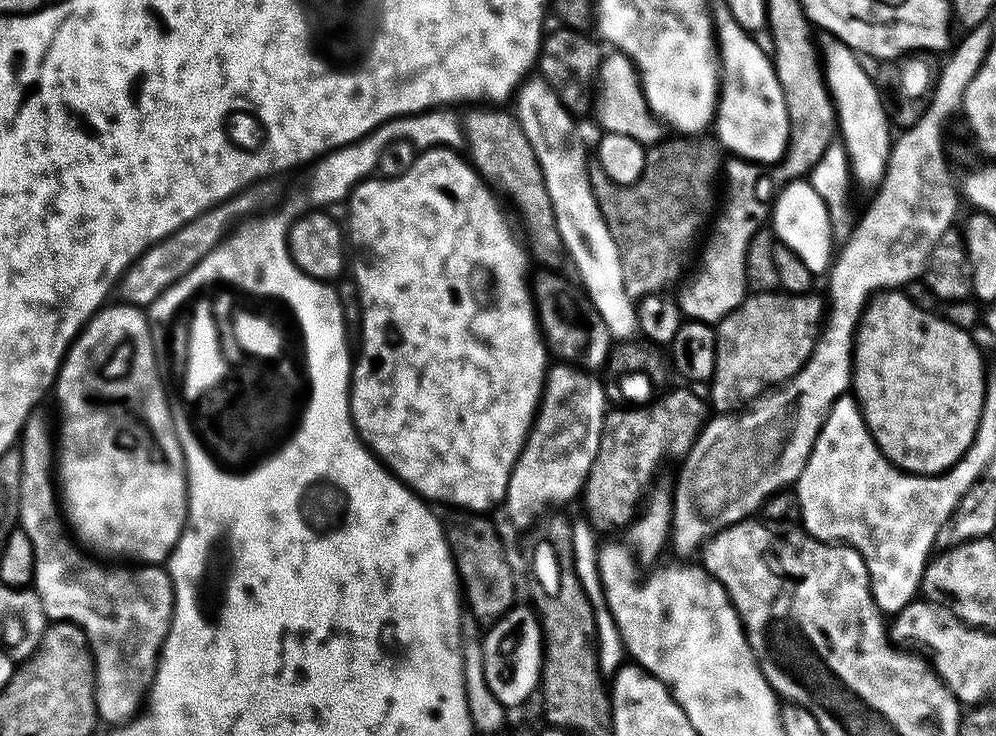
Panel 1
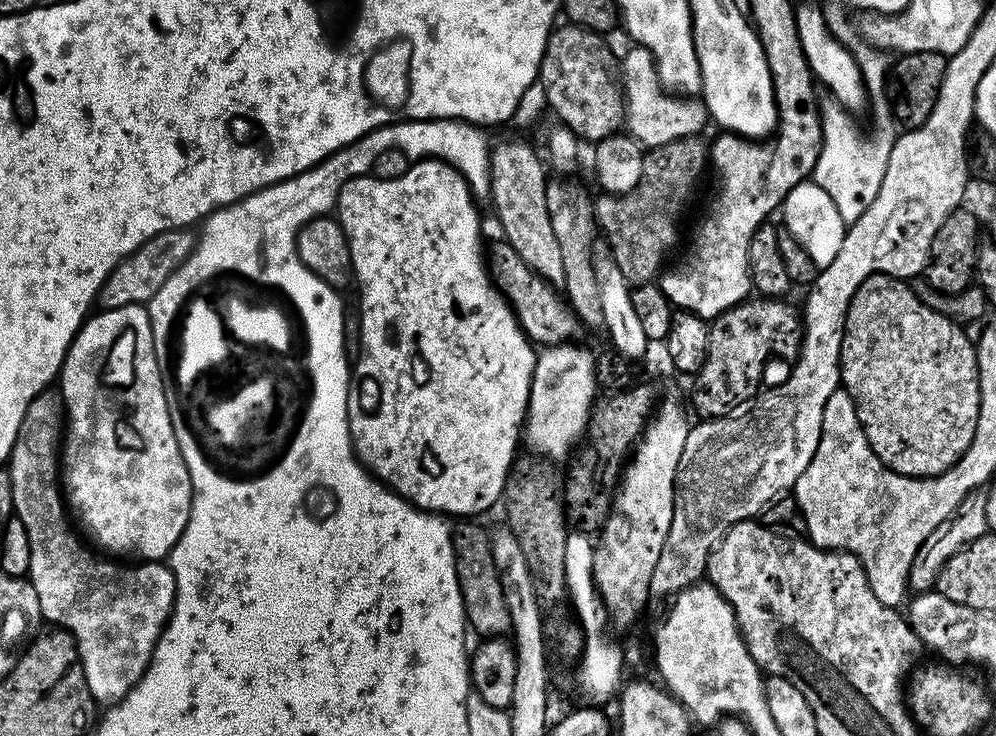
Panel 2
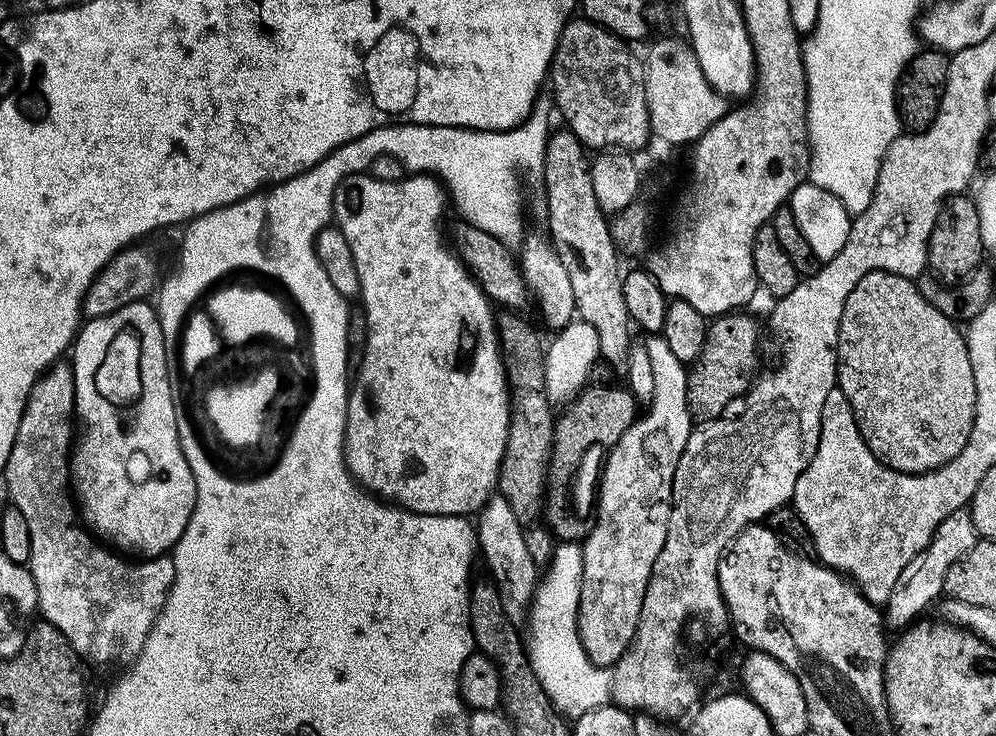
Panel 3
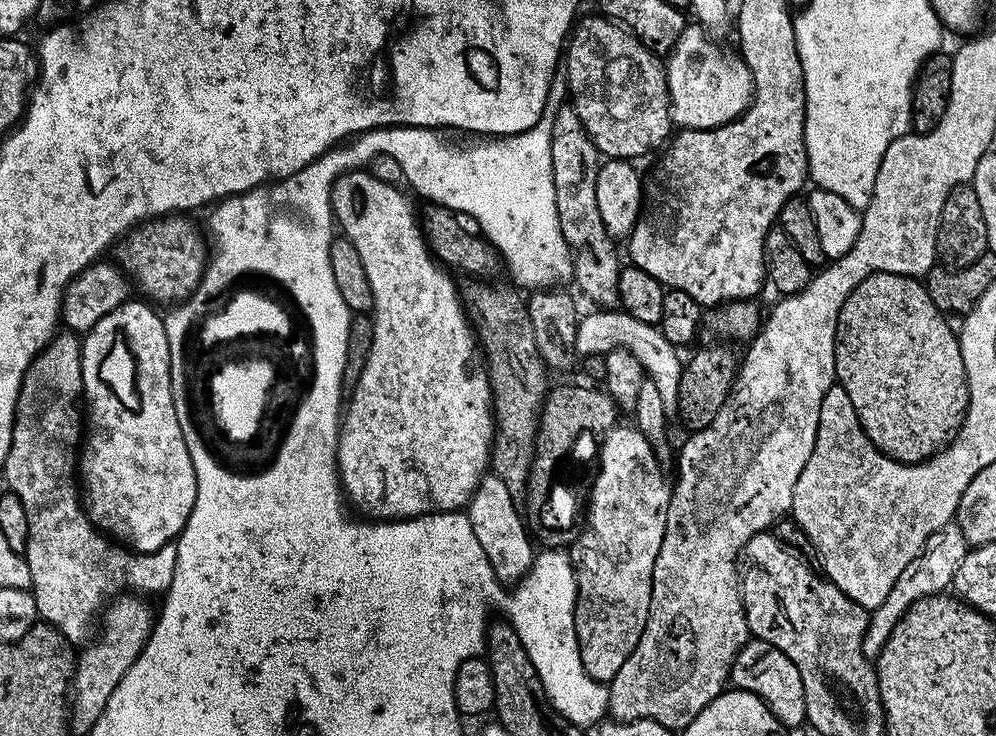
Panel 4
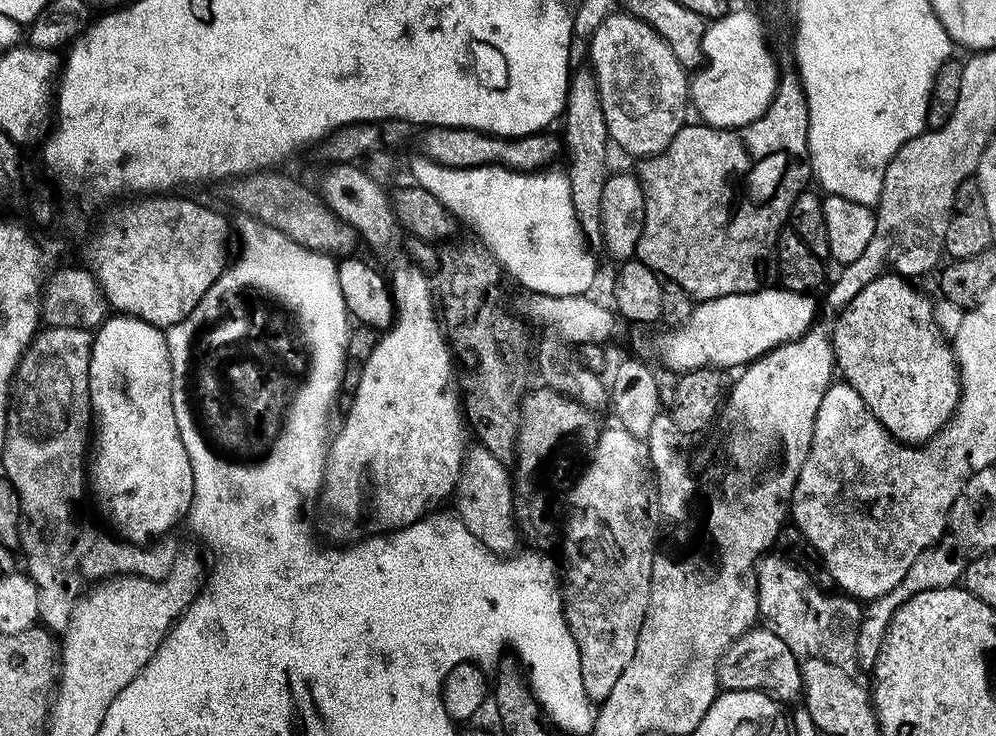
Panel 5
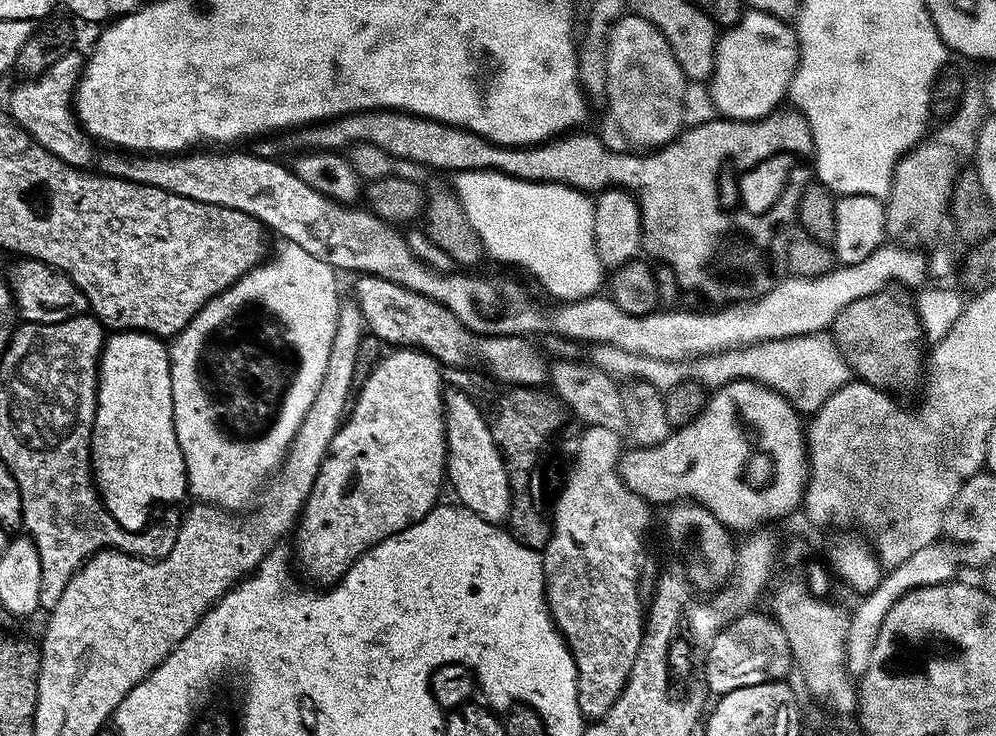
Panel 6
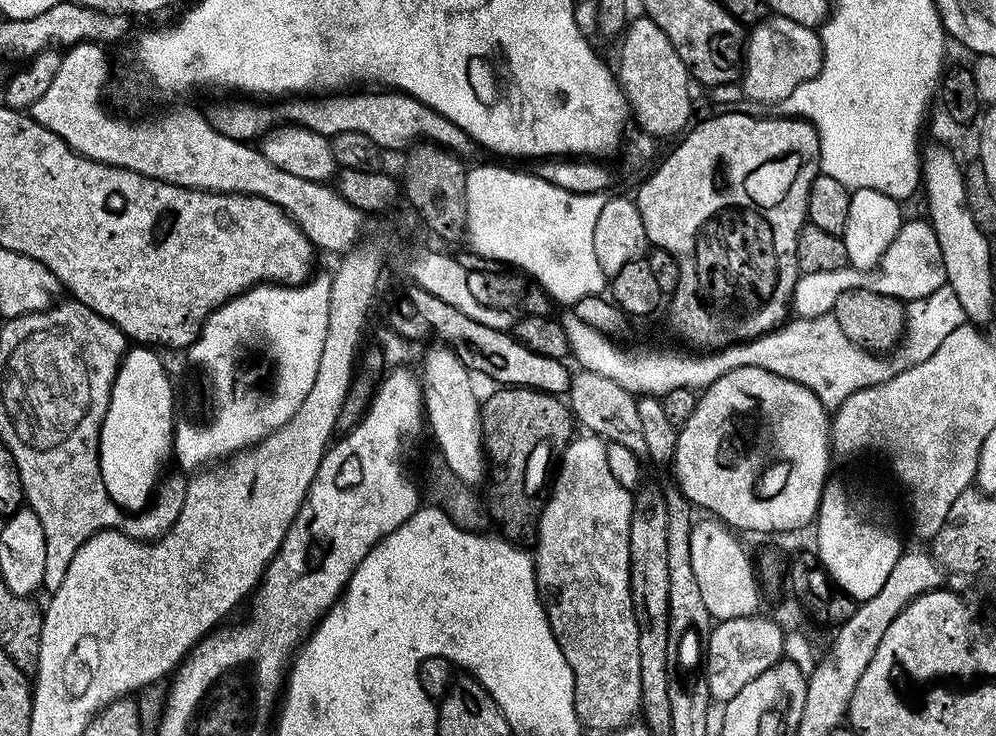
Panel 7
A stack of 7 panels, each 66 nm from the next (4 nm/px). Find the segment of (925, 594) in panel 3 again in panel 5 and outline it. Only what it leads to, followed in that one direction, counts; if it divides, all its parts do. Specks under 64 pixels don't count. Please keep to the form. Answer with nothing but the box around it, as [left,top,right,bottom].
[856,542,966,666]

